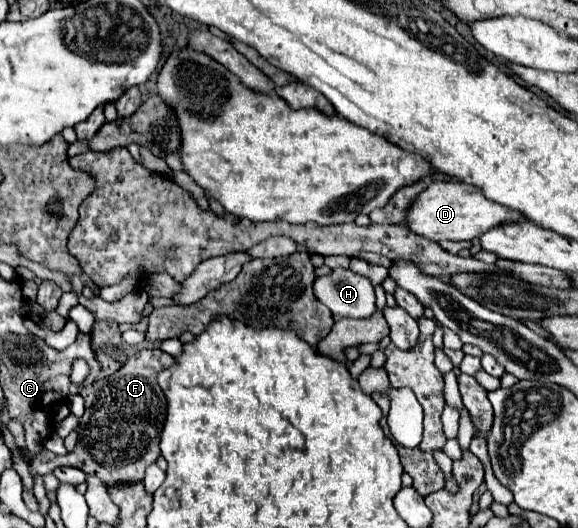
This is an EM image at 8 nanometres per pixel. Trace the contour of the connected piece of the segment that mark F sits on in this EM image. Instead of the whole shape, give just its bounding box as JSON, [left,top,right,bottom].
[30,348,176,486]

